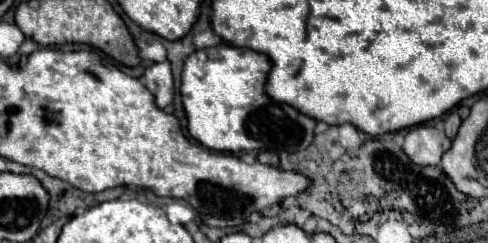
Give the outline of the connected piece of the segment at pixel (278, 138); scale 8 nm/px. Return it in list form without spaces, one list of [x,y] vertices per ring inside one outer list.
[[[221,43],[217,47],[199,49],[187,57],[181,75],[181,99],[189,119],[193,139],[213,151],[303,151],[313,143],[317,121],[293,109],[287,103],[277,103],[265,93],[265,83],[271,71],[271,59],[245,47]]]

